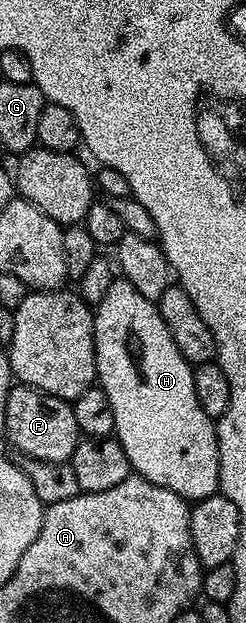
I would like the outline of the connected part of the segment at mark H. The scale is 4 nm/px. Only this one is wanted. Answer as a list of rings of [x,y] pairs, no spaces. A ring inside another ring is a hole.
[[[116,276],[113,277],[105,298],[94,308],[92,327],[94,328],[94,344],[96,345],[96,377],[99,386],[110,399],[110,408],[114,408],[114,424],[116,425],[114,437],[126,452],[126,460],[132,466],[133,471],[139,477],[150,480],[150,484],[170,488],[170,492],[187,498],[192,504],[217,493],[220,489],[220,461],[218,460],[216,422],[210,416],[206,416],[206,412],[202,412],[202,404],[198,404],[198,392],[194,392],[194,376],[192,375],[194,367],[182,356],[182,352],[178,352],[178,344],[174,344],[174,336],[170,336],[170,328],[166,328],[166,324],[162,320],[159,305],[146,296],[142,296],[142,292],[138,292],[138,288],[134,288],[134,284],[127,282],[123,276]]]

